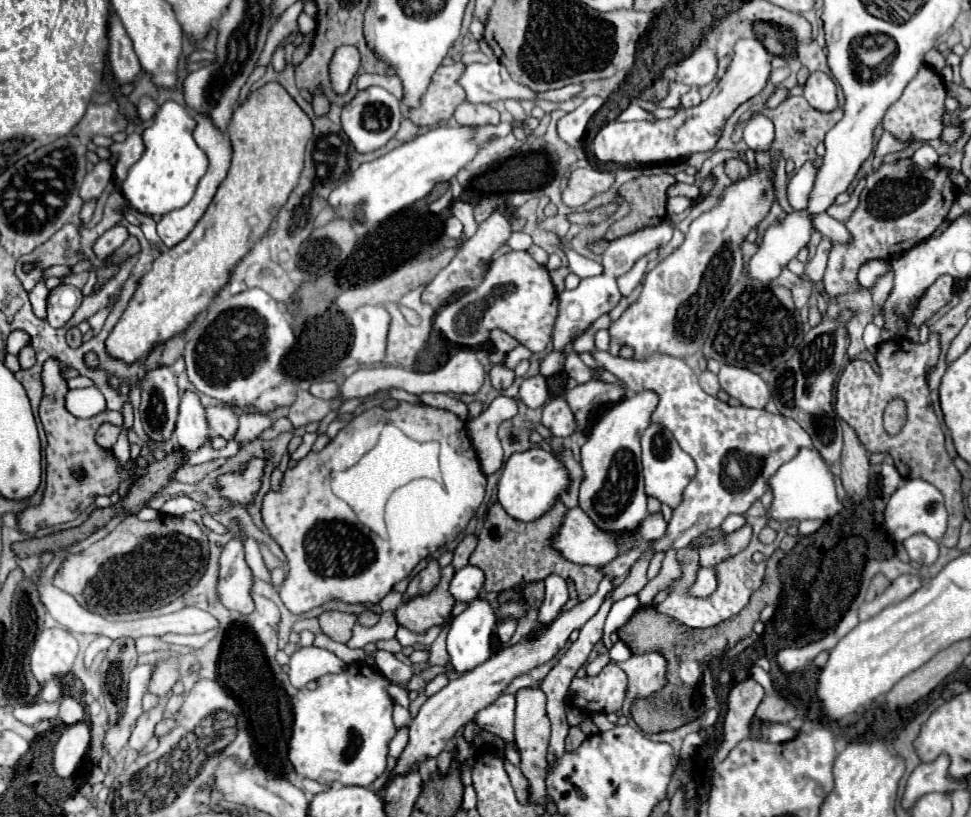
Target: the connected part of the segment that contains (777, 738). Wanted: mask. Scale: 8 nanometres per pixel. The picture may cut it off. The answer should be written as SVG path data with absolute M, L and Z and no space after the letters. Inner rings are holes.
M768 725L768 739L774 743L784 743L790 741L796 735L796 731L790 725Z

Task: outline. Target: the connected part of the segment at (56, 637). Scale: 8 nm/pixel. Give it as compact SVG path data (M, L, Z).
M44 629L32 642L30 669L42 685L42 699L54 701L60 695L60 681L72 671L78 643L66 629Z

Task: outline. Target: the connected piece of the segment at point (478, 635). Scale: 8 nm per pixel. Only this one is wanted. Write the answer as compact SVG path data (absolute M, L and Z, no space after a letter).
M472 599L466 609L454 617L454 621L450 623L450 631L448 631L448 653L450 653L450 663L454 665L454 669L458 673L466 673L472 671L474 667L478 667L480 663L484 663L490 657L490 635L496 627L496 611L492 609L492 605L486 599Z

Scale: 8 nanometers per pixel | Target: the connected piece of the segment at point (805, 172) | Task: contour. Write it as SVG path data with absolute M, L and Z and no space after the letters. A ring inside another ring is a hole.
M806 163L800 171L796 171L790 177L788 201L790 201L792 209L804 209L806 207L806 199L808 199L808 193L812 189L814 177L816 177L816 167L812 163Z

